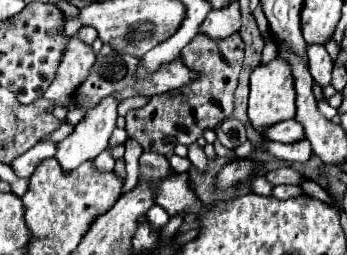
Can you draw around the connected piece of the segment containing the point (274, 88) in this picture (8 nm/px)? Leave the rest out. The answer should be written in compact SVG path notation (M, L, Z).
M276 56L268 64L256 66L250 74L250 100L248 100L248 118L252 126L262 134L270 124L294 118L296 116L294 96L296 96L296 90L294 90L292 70L282 56Z

